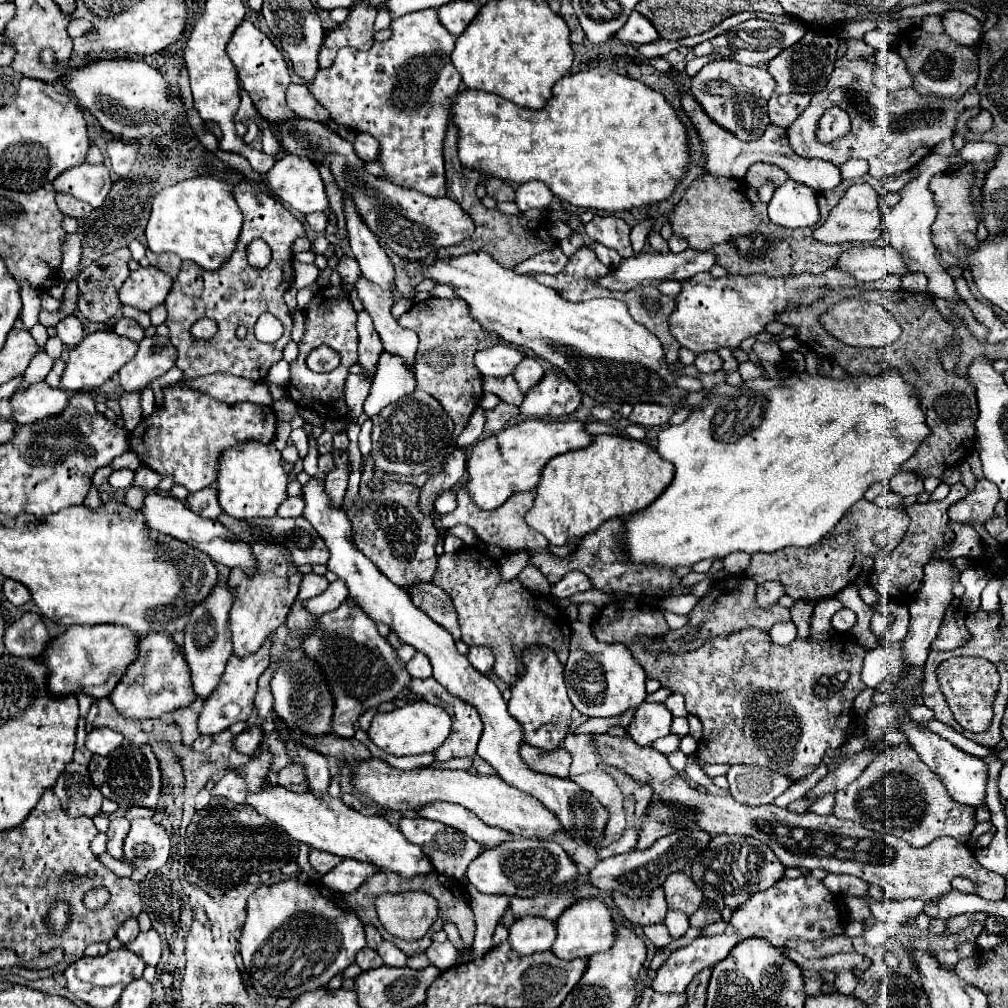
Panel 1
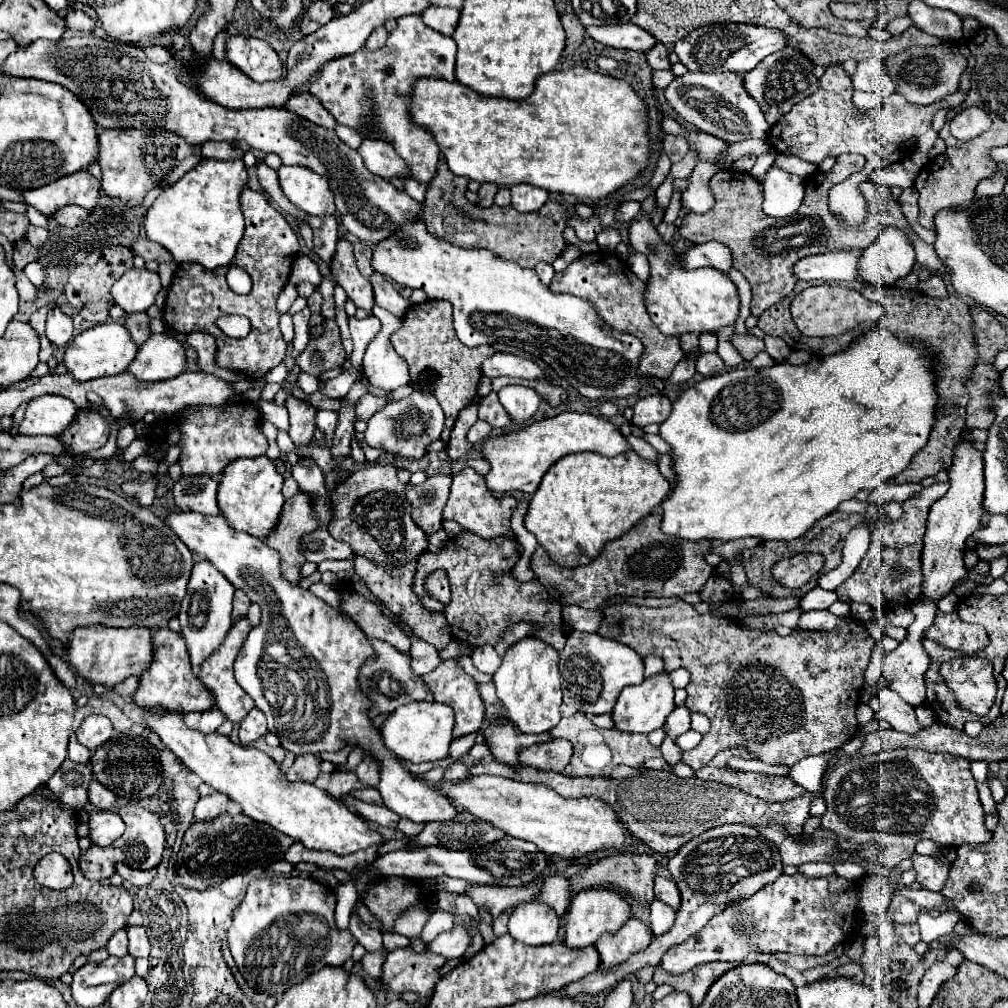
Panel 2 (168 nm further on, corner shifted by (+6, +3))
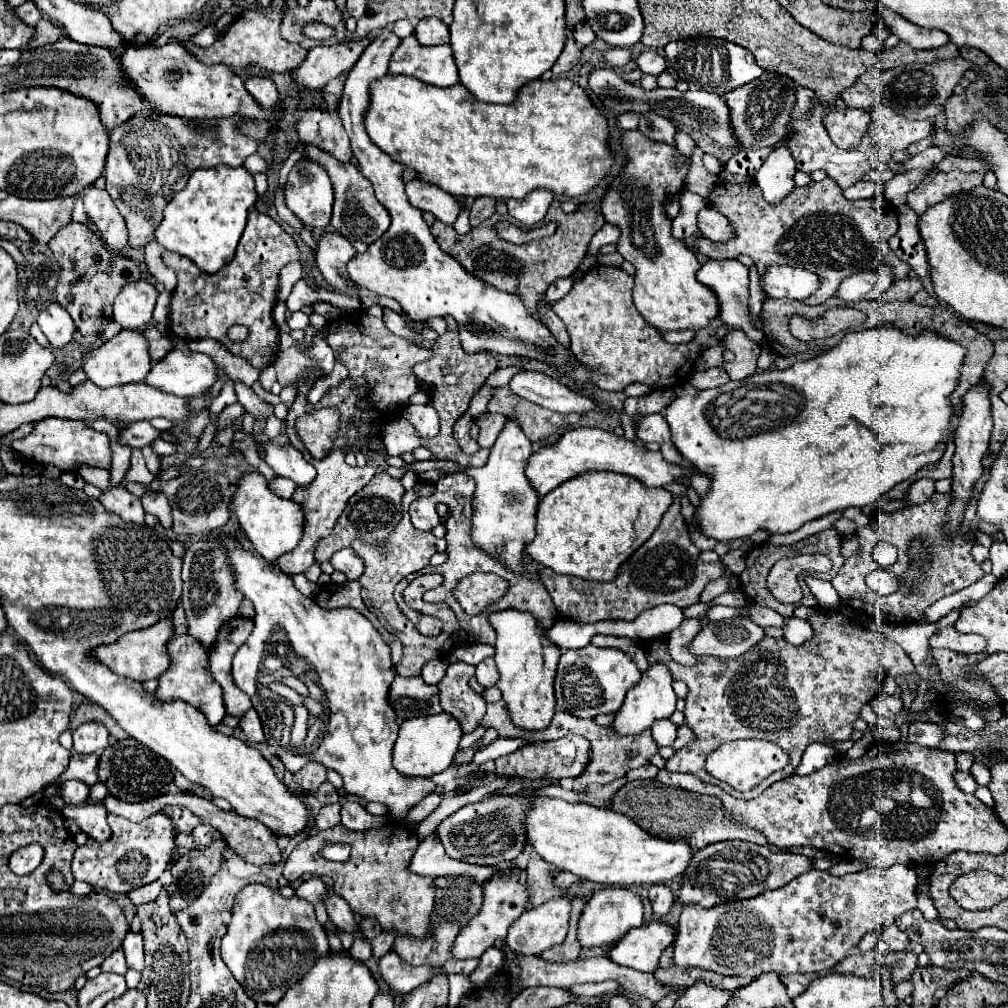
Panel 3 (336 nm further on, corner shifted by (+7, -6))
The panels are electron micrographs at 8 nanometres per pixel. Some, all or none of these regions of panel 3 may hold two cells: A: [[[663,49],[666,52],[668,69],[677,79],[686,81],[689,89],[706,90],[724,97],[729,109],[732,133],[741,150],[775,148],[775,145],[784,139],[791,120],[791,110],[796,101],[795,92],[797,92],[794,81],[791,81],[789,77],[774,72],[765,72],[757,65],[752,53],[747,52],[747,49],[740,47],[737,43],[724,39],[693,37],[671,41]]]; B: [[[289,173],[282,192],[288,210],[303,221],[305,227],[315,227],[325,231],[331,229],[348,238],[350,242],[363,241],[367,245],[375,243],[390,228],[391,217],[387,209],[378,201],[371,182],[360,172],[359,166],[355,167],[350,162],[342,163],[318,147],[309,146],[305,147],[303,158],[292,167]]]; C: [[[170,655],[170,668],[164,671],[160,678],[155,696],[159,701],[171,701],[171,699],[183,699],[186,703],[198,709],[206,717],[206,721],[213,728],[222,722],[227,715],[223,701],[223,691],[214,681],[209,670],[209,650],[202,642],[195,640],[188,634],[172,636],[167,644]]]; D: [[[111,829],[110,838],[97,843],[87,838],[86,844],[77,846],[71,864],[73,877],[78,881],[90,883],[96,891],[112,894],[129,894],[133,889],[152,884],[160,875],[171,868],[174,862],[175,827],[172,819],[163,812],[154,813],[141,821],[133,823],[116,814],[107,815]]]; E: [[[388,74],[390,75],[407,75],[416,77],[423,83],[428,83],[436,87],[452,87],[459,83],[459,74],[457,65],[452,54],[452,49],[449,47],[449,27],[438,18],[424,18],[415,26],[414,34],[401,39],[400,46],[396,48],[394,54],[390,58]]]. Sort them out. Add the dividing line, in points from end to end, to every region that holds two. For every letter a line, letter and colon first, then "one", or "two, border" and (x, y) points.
A: two, border (764, 71), (757, 79), (740, 87), (733, 88), (723, 96)
B: two, border (303, 156), (317, 162), (330, 179), (333, 196), (329, 220), (330, 228)
C: one
D: one
E: two, border (413, 34), (419, 42), (426, 46), (448, 44)

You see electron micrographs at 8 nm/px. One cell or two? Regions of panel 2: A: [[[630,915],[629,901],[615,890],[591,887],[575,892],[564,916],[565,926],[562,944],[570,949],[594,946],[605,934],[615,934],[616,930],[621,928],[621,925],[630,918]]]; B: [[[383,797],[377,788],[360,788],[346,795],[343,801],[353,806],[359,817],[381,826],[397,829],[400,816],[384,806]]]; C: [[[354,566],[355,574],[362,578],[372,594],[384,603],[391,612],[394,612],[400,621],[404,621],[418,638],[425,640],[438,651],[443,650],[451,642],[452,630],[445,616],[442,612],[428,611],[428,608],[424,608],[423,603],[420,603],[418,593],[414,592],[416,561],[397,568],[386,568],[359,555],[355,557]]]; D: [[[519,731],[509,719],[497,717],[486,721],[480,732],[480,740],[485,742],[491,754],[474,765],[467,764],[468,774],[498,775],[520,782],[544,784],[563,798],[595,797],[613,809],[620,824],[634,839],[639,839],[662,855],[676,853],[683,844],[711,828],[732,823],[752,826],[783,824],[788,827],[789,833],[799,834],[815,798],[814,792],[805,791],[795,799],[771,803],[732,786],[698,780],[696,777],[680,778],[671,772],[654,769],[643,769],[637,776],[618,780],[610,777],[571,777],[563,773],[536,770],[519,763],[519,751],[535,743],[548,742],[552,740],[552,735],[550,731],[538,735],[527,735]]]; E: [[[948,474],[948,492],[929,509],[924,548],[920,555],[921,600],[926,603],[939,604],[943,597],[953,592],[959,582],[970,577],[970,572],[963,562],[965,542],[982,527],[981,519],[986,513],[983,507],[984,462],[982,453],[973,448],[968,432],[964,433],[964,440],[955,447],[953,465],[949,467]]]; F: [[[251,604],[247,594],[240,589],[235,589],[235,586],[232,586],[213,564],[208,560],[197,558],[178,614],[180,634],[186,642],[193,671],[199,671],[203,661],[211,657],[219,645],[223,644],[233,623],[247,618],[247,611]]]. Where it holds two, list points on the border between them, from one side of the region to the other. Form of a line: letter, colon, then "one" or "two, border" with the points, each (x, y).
A: one
B: two, border (350, 795), (361, 801), (383, 805)
C: one
D: two, border (489, 755), (510, 767), (522, 766)
E: one
F: two, border (236, 589), (233, 592), (231, 603), (231, 619), (234, 622)

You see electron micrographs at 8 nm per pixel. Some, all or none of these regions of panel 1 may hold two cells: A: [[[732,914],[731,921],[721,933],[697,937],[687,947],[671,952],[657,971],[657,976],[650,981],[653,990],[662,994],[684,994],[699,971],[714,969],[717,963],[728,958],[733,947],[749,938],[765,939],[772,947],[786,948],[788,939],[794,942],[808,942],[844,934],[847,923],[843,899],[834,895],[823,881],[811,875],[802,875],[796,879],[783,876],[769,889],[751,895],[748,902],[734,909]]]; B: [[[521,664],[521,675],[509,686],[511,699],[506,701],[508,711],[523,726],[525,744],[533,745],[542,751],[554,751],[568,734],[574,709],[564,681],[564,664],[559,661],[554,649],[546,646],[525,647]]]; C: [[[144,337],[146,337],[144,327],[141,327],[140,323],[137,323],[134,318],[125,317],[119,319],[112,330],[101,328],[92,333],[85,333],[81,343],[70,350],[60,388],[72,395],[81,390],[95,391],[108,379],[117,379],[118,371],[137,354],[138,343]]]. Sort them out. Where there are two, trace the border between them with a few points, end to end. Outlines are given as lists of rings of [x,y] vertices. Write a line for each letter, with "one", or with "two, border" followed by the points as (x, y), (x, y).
A: one
B: one
C: two, border (112, 329), (125, 336), (137, 343)

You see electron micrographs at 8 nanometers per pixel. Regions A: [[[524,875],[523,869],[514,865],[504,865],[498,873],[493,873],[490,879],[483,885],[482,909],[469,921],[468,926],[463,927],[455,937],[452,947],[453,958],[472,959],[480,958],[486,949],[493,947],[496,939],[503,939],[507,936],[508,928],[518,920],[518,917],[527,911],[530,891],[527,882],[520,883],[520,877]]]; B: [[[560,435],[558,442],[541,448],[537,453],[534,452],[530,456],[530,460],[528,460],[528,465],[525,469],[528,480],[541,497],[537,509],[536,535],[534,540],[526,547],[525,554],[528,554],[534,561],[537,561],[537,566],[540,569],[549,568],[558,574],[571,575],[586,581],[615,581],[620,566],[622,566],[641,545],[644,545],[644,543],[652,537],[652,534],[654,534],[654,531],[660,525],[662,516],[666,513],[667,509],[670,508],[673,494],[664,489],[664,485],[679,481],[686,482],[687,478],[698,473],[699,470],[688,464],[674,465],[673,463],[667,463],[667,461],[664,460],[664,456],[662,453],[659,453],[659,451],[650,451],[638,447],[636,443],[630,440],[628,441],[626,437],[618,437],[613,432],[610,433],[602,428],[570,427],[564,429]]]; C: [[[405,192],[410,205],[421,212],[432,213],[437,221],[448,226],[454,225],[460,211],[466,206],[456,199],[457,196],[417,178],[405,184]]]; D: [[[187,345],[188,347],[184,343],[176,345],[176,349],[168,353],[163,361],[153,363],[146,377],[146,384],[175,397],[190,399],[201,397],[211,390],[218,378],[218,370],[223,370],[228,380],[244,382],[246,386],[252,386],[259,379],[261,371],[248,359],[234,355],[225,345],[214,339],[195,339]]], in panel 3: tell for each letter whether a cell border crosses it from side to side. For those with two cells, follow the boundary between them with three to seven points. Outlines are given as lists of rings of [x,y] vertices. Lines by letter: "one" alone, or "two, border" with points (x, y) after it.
A: one
B: two, border (663, 488), (647, 486), (627, 474), (593, 470), (569, 478), (541, 498)
C: one
D: two, border (188, 348), (206, 354), (216, 365), (217, 370)

